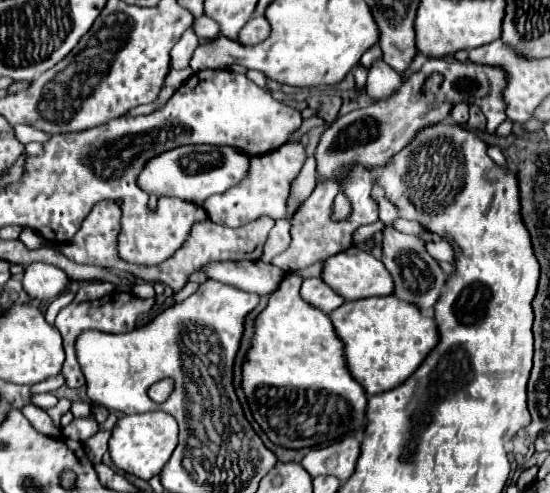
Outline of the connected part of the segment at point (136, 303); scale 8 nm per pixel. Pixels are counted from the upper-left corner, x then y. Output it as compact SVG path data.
M114 291L114 293L110 293L110 295L102 297L102 299L96 299L96 301L84 301L84 303L66 305L56 315L56 327L62 333L62 345L64 345L64 351L66 351L66 361L64 361L64 367L62 367L62 373L66 377L66 385L72 387L72 389L84 385L84 373L80 371L80 365L78 365L78 359L76 359L76 349L74 349L74 343L76 343L76 339L78 339L78 335L82 331L96 329L96 331L104 331L104 333L128 333L128 331L132 331L136 327L138 315L148 313L154 307L154 303L156 303L154 297L140 299L140 297L132 295L132 293Z

